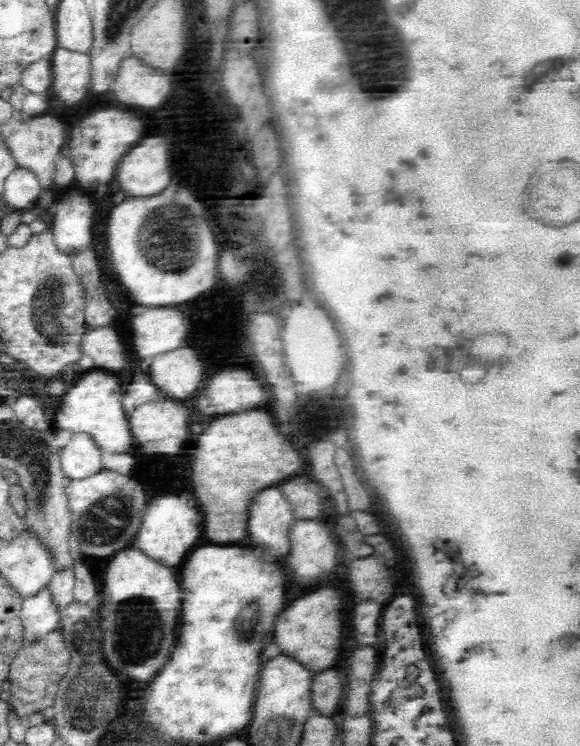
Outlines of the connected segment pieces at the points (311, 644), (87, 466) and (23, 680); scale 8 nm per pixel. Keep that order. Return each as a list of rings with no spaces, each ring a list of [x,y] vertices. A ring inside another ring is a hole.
[[[322,588],[318,592],[312,592],[304,598],[294,600],[290,606],[285,608],[277,616],[272,640],[280,650],[281,654],[294,658],[312,675],[330,668],[340,652],[340,598],[334,590]]]
[[[86,433],[72,435],[65,447],[59,449],[61,469],[67,481],[85,479],[102,470],[101,450]]]
[[[59,629],[49,632],[46,636],[38,638],[28,646],[23,646],[12,661],[9,677],[10,706],[22,722],[28,721],[28,716],[35,712],[43,712],[53,706],[57,693],[59,680],[70,668],[68,658],[70,652],[66,650],[63,634]]]

